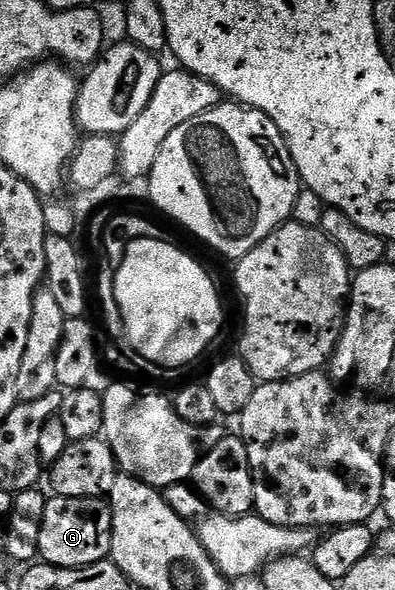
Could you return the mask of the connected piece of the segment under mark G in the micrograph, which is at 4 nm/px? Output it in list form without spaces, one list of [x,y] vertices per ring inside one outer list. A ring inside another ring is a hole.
[[[51,497],[40,524],[38,558],[45,565],[75,570],[109,559],[112,544],[112,512],[109,501],[100,498]]]

